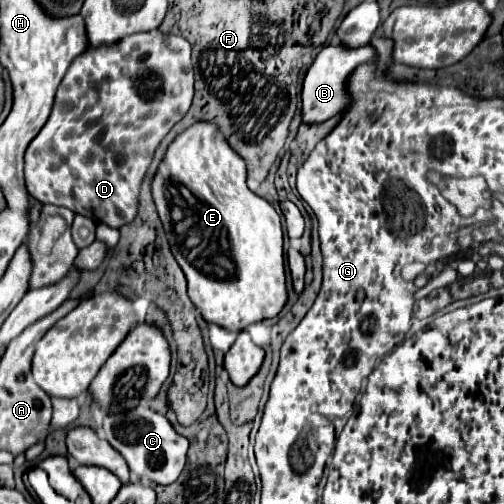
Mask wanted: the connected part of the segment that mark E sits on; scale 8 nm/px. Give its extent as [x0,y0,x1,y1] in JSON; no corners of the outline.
[150,121,288,331]

